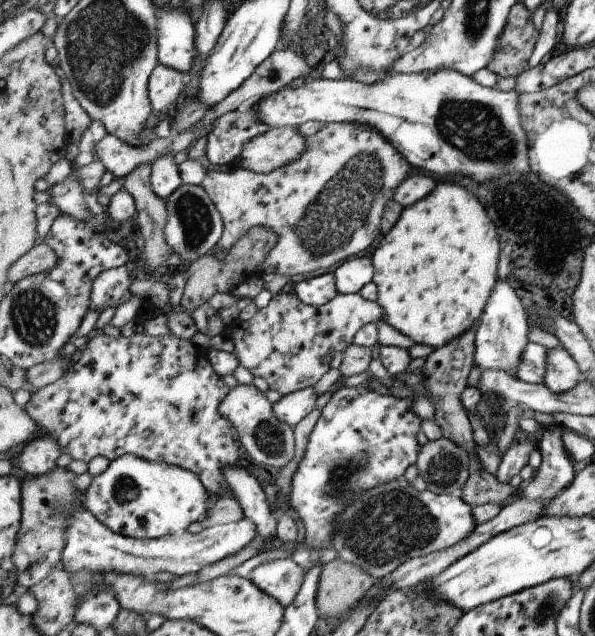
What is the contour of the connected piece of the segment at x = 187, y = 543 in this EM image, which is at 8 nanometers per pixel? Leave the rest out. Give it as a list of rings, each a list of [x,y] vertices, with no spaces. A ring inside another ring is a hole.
[[[80,507],[74,509],[68,519],[68,537],[66,537],[62,566],[70,573],[116,571],[120,575],[143,575],[154,582],[155,575],[160,571],[173,573],[176,577],[200,573],[208,565],[214,565],[220,559],[226,559],[246,549],[258,533],[259,528],[251,519],[245,517],[239,522],[215,525],[197,534],[188,531],[160,539],[135,538],[117,534],[86,507]]]

